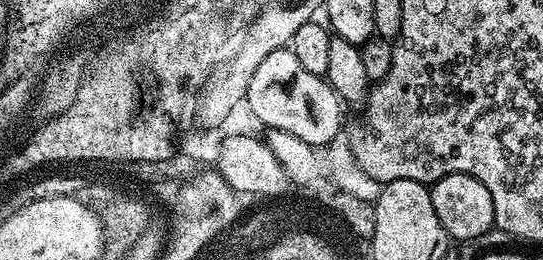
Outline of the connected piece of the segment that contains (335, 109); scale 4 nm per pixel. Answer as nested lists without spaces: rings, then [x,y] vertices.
[[[289,47],[273,51],[256,68],[249,85],[248,105],[250,111],[263,124],[270,125],[273,129],[282,129],[283,132],[298,137],[301,143],[305,145],[324,147],[328,141],[336,139],[337,132],[341,129],[341,108],[343,108],[341,98],[337,96],[333,86],[329,84],[325,77],[316,77],[311,75],[311,71],[306,71],[299,64],[299,59],[295,59],[293,50]]]

